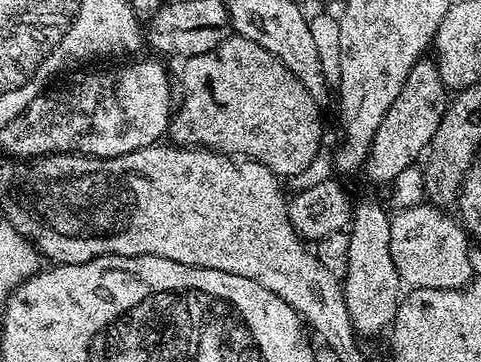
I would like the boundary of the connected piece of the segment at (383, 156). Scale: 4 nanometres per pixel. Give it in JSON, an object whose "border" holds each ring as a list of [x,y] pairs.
{"border":[[[421,58],[411,66],[404,86],[400,86],[400,94],[396,94],[396,102],[388,106],[388,114],[384,114],[372,138],[364,176],[374,184],[393,185],[402,170],[414,166],[418,160],[417,156],[421,157],[429,149],[437,126],[444,118],[448,89],[446,83],[442,81],[437,61],[428,59]]]}

